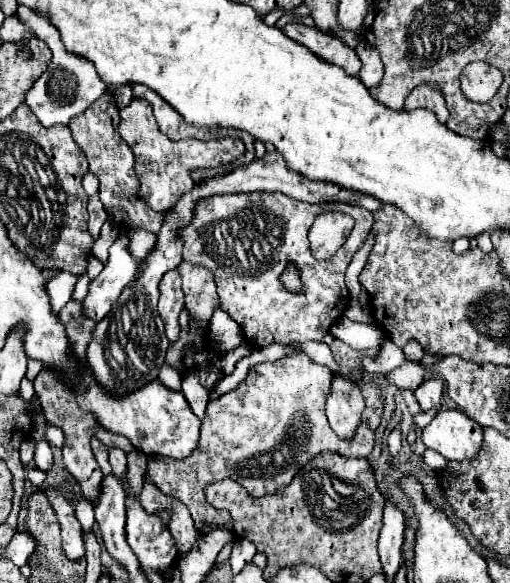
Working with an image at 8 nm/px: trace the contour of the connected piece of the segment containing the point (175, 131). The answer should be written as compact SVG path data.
M133 85L133 97L139 99L147 99L153 105L153 113L155 119L159 123L159 129L173 141L179 139L223 139L223 137L239 137L247 151L245 151L245 159L243 163L251 163L251 159L255 159L255 147L253 147L253 137L247 135L247 131L239 131L239 129L211 129L211 127L195 127L195 125L187 125L183 121L183 117L165 101L159 99L159 95L155 95L155 91L151 91L149 87L143 85Z

